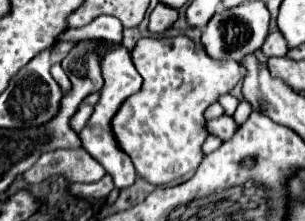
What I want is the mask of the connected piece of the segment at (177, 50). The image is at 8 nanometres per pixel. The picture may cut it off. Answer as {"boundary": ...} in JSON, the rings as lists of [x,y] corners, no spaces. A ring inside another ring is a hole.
{"boundary":[[[174,36],[174,38],[140,38],[132,50],[132,62],[142,76],[142,88],[132,94],[126,104],[120,106],[118,114],[112,120],[114,136],[120,148],[132,158],[136,172],[160,186],[168,184],[188,172],[194,172],[200,162],[204,160],[202,144],[208,137],[204,110],[218,100],[218,96],[230,92],[238,80],[242,78],[242,68],[238,62],[232,60],[212,60],[202,46],[196,46],[188,36]]]}

